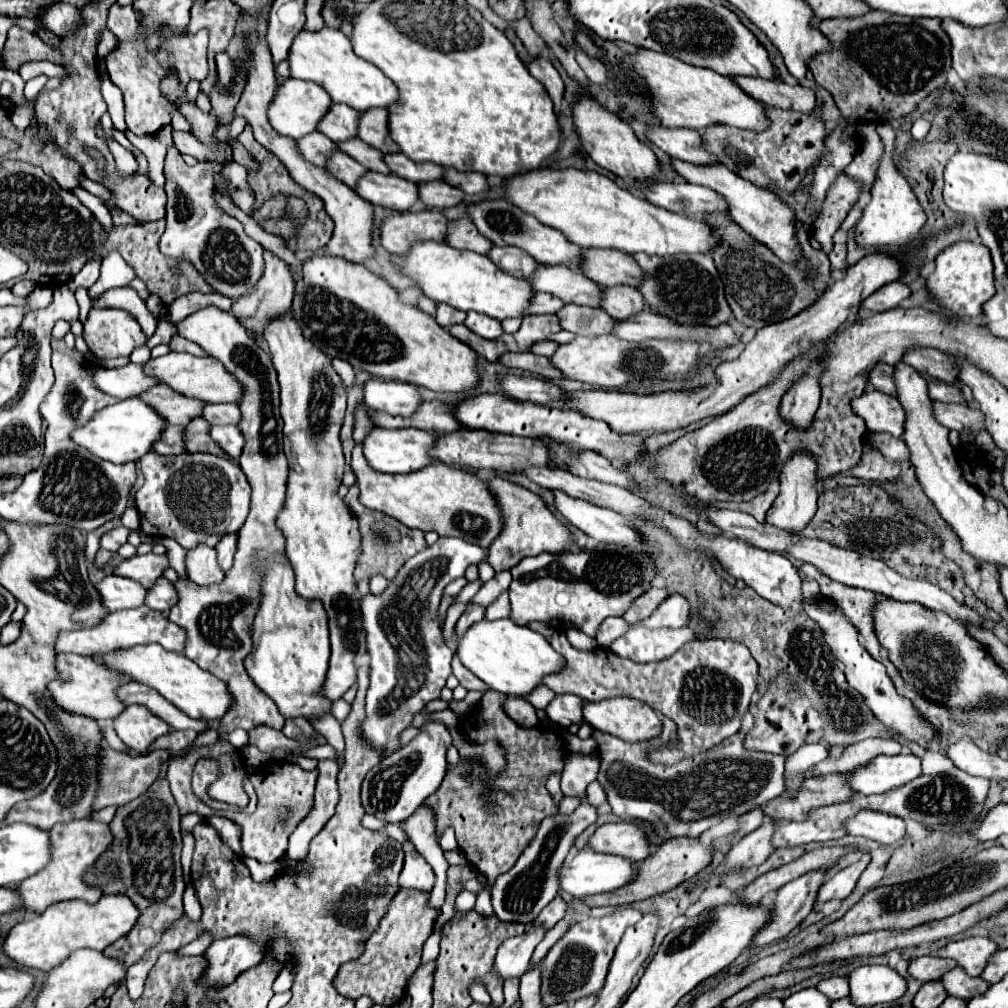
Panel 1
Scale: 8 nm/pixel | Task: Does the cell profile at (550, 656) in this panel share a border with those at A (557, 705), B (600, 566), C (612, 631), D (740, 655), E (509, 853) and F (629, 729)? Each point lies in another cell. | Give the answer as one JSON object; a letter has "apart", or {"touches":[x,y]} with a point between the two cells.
{"A":"apart","B":{"touches":[517,623]},"C":"apart","D":{"touches":[557,653]},"E":{"touches":[498,692]},"F":"apart"}

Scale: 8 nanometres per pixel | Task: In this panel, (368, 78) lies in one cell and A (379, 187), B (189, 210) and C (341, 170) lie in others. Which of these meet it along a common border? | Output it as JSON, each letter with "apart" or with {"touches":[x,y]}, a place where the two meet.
{"A":"apart","B":"apart","C":"apart"}

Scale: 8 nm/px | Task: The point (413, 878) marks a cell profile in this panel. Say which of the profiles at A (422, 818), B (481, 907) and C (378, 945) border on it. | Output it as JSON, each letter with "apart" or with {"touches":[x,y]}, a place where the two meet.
{"A":{"touches":[425,861]},"B":"apart","C":{"touches":[416,888]}}

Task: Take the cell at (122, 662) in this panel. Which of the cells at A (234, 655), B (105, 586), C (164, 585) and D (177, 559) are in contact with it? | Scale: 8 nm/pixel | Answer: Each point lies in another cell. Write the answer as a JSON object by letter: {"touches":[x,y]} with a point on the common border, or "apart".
{"A":{"touches":[217,677]},"B":"apart","C":"apart","D":"apart"}

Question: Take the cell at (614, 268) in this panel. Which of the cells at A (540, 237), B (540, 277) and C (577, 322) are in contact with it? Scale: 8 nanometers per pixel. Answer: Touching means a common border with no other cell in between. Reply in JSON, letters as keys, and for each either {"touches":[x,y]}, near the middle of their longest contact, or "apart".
{"A":{"touches":[581,258]},"B":{"touches":[589,278]},"C":"apart"}

